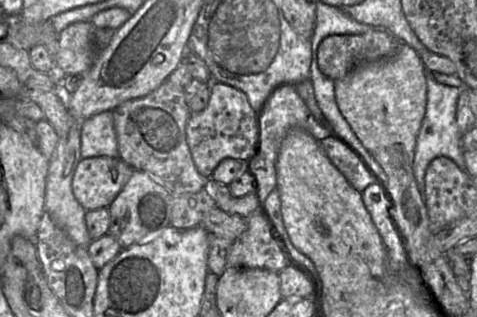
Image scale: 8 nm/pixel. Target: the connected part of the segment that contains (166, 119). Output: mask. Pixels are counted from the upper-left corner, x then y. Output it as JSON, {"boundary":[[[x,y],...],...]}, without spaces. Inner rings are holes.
{"boundary":[[[168,79],[150,94],[121,103],[113,111],[118,141],[119,158],[135,170],[141,170],[158,180],[173,196],[197,193],[208,186],[209,179],[202,176],[194,164],[186,141],[186,125],[191,111],[184,98],[184,88]]]}

